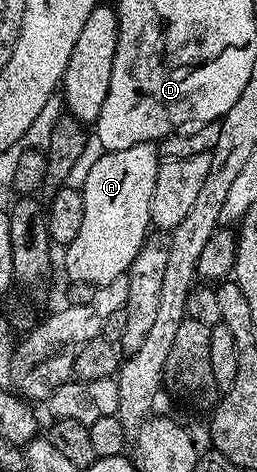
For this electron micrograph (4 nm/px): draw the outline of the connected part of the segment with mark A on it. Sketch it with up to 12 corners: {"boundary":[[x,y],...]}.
{"boundary":[[151,143],[104,151],[84,175],[67,278],[131,272],[162,162]]}

